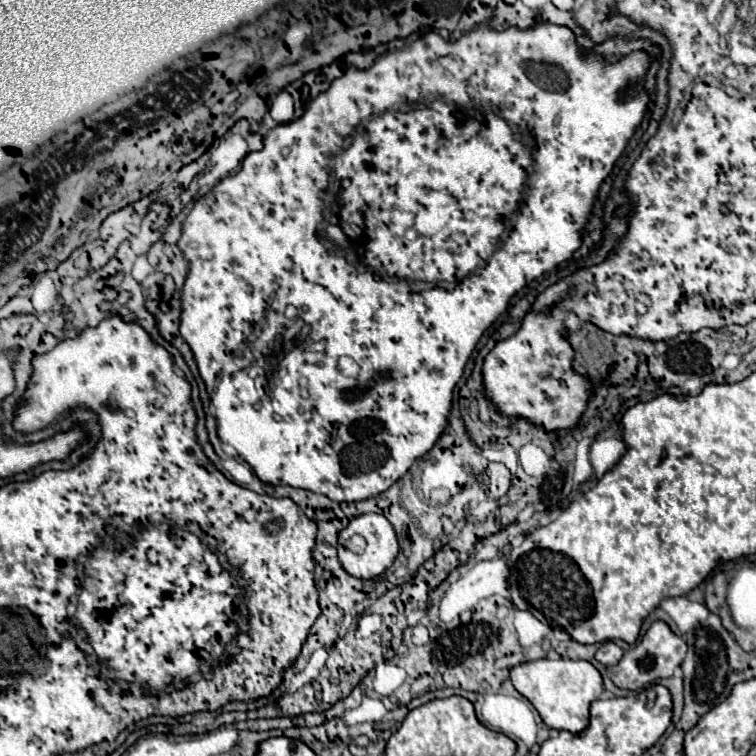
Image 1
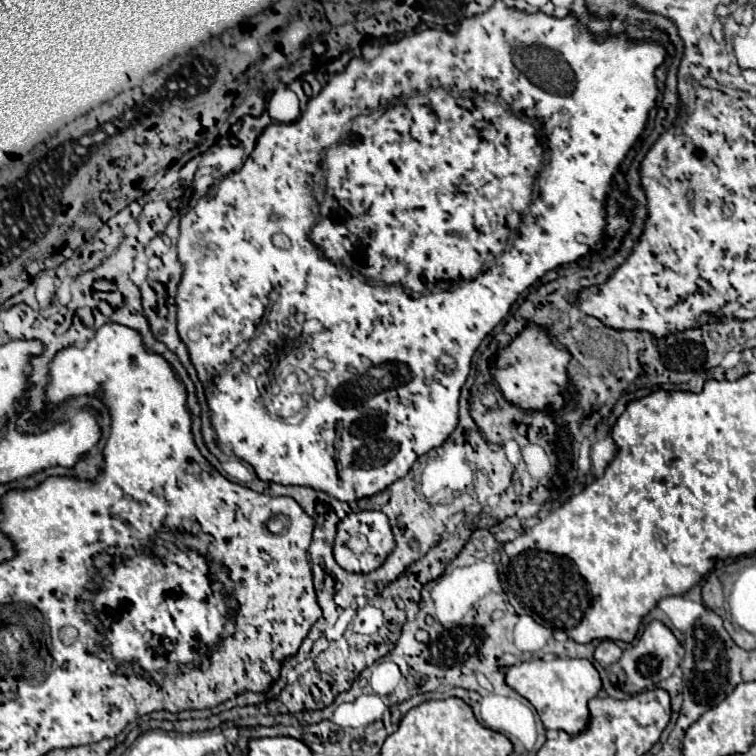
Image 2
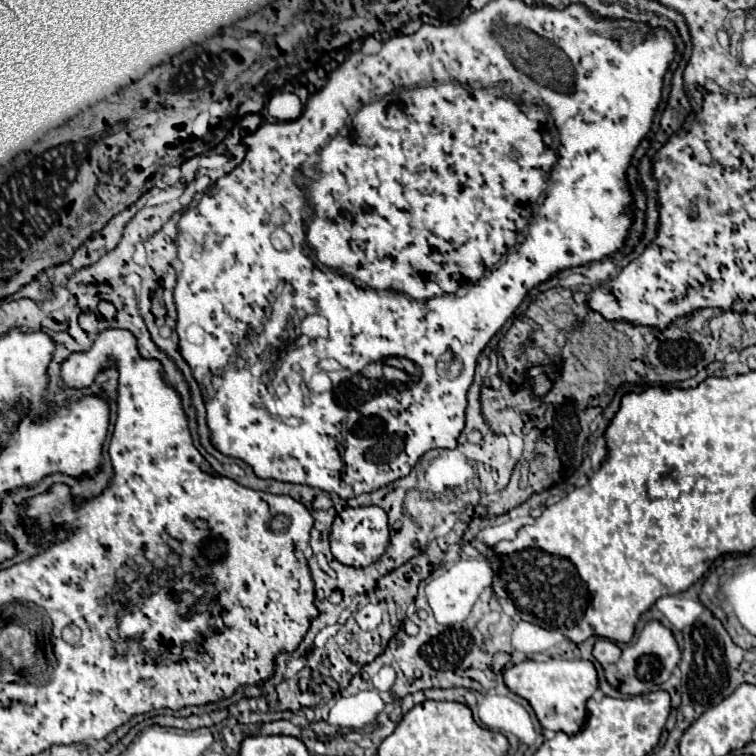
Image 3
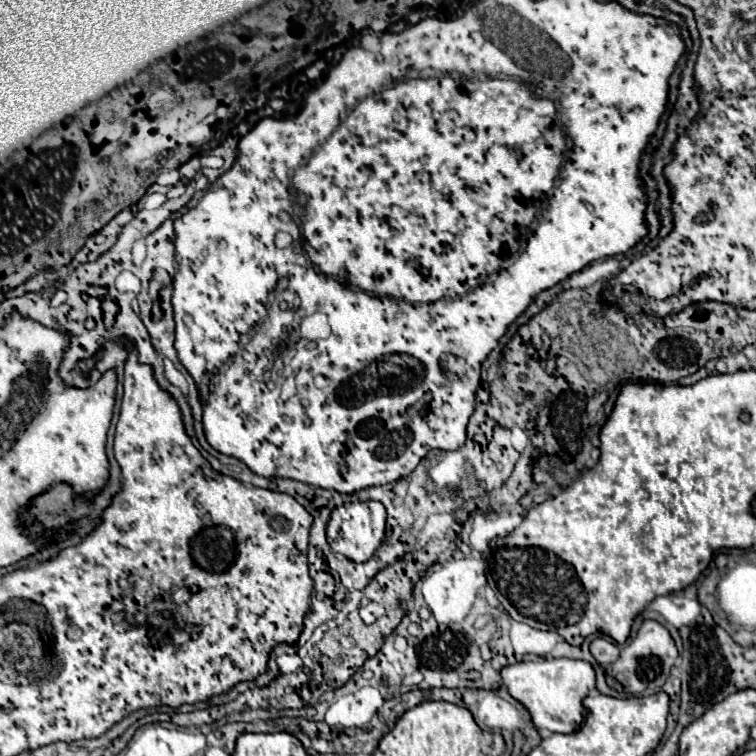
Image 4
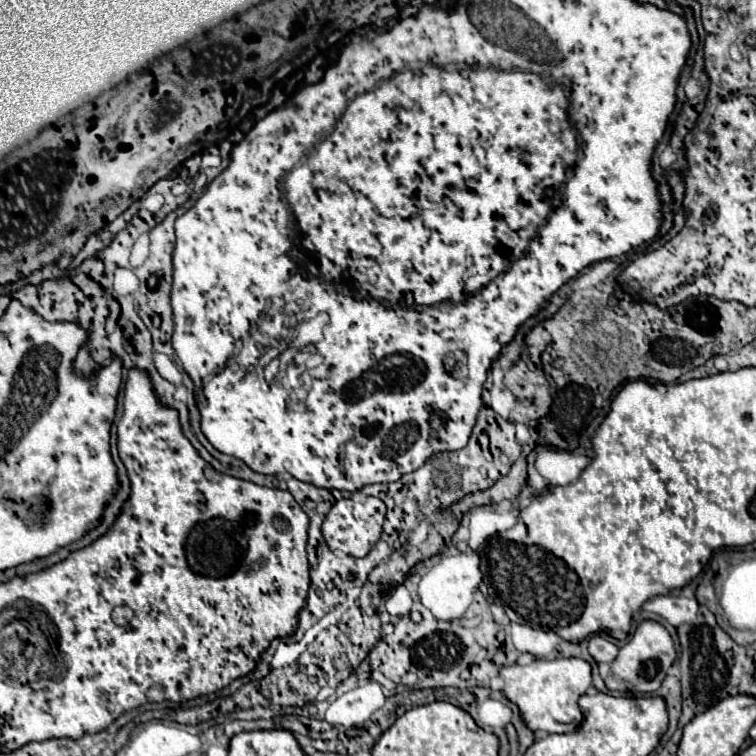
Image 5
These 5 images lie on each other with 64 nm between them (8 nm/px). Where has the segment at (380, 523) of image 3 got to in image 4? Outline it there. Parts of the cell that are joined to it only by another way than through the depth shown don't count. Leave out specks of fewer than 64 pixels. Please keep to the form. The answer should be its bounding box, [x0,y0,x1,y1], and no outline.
[326,500,386,562]

